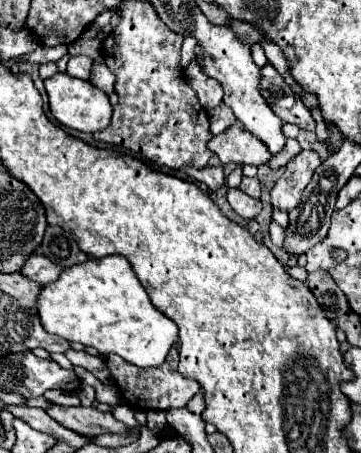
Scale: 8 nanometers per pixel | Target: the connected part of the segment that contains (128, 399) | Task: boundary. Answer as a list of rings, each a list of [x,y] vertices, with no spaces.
[[[173,347],[167,355],[167,359],[163,361],[163,365],[159,367],[151,367],[151,369],[137,369],[129,363],[125,363],[121,357],[117,355],[107,355],[107,367],[111,371],[113,383],[119,391],[119,395],[125,399],[125,403],[135,411],[167,411],[167,409],[181,409],[187,405],[187,401],[201,389],[199,383],[195,379],[187,379],[177,371],[177,363],[179,363],[179,353]]]

